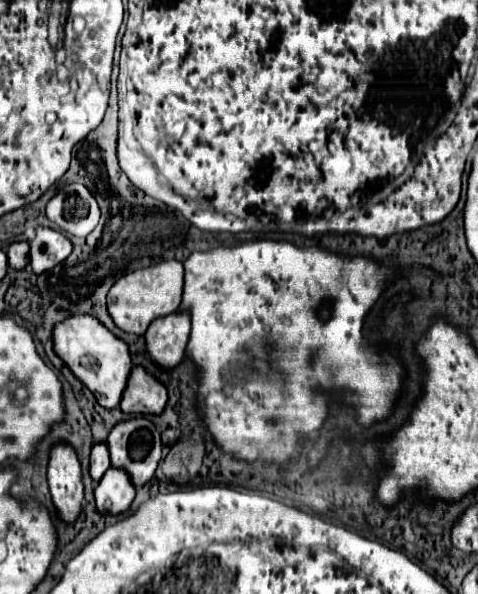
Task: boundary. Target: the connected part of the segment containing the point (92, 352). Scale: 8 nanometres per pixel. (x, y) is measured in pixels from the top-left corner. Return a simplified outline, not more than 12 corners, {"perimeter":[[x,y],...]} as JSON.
{"perimeter":[[97,318],[59,322],[59,358],[107,410],[133,368],[127,344]]}

